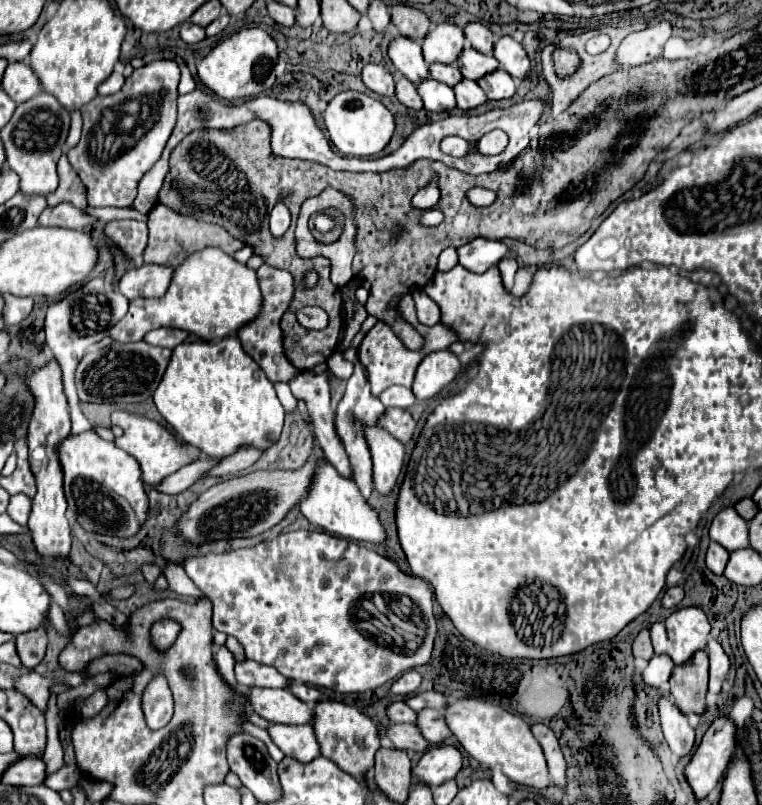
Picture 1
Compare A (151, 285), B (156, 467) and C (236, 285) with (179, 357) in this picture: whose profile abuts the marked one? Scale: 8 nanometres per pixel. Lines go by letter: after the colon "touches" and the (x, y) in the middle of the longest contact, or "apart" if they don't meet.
A: apart
B: touches (190, 444)
C: touches (217, 339)

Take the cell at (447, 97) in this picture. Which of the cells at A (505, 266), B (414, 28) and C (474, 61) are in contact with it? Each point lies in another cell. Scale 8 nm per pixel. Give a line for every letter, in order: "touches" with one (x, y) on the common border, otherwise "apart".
A: apart
B: apart
C: apart

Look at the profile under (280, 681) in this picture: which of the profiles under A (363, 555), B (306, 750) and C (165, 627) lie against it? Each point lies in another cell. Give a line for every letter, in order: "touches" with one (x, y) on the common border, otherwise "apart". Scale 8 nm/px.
A: touches (272, 667)
B: apart
C: apart

